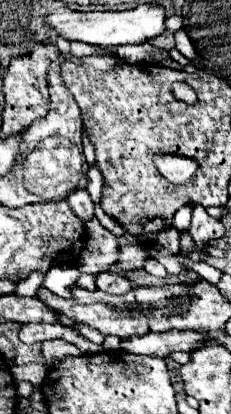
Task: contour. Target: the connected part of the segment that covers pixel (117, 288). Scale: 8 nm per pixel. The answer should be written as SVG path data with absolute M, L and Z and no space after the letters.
M102 271L102 273L96 275L96 287L106 291L106 293L124 295L132 287L132 281L124 275L118 275L118 273L112 273L112 271Z

